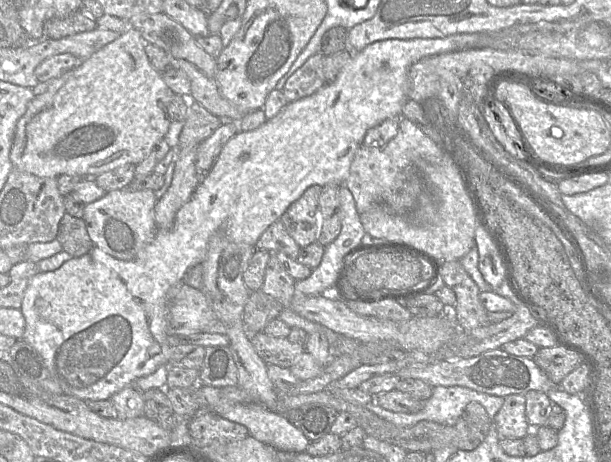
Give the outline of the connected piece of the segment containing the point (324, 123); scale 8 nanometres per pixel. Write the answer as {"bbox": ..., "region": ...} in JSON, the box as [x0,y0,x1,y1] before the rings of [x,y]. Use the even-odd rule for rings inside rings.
{"bbox":[20,32,514,401],"region":[[[478,32],[453,34],[444,38],[386,39],[369,44],[363,50],[353,55],[350,61],[340,70],[335,81],[326,83],[310,96],[288,103],[276,116],[266,120],[264,124],[255,130],[239,131],[231,137],[222,148],[212,168],[201,178],[201,182],[197,185],[189,201],[177,212],[173,226],[168,230],[157,229],[153,240],[133,260],[119,260],[94,245],[86,254],[80,257],[72,257],[54,271],[38,272],[35,274],[25,289],[20,308],[26,323],[21,340],[32,346],[40,354],[50,376],[58,383],[65,395],[70,395],[83,401],[107,400],[127,385],[133,383],[136,379],[152,374],[159,366],[165,365],[170,357],[172,346],[169,344],[169,337],[171,335],[168,328],[168,305],[171,301],[171,289],[183,283],[183,278],[187,271],[204,260],[209,240],[216,232],[222,231],[232,242],[255,245],[261,234],[272,223],[278,220],[286,209],[302,196],[308,187],[312,185],[319,185],[321,187],[326,185],[344,185],[349,176],[352,160],[356,151],[362,145],[366,132],[388,118],[403,117],[402,109],[408,100],[408,71],[414,63],[425,57],[465,49],[513,49],[511,48],[512,36],[514,34]]]}

